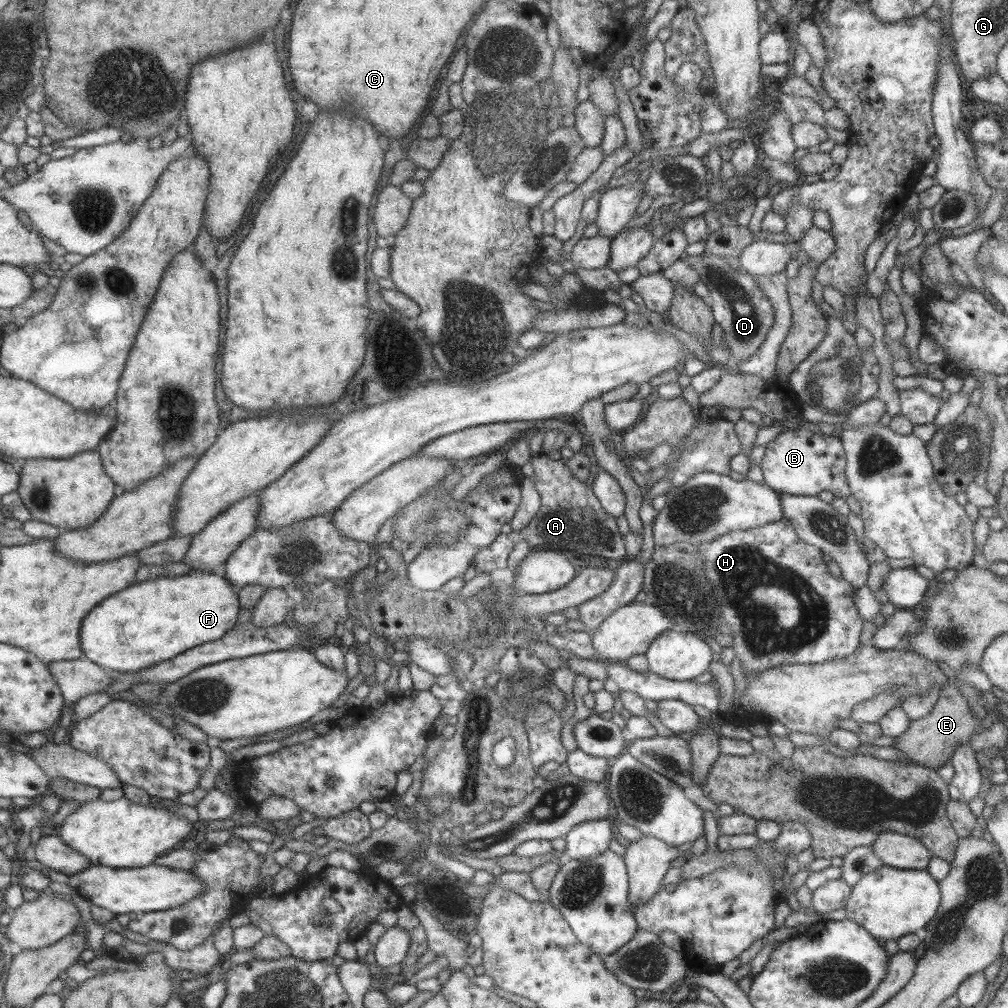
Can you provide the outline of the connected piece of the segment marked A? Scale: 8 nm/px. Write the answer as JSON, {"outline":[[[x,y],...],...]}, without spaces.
{"outline":[[[537,455],[529,460],[532,464],[533,488],[541,498],[541,506],[531,523],[527,524],[521,532],[508,534],[499,533],[489,546],[479,548],[471,562],[469,568],[474,568],[476,574],[488,574],[495,568],[507,567],[507,558],[513,546],[518,542],[525,542],[529,552],[533,550],[553,550],[561,553],[561,550],[570,550],[565,557],[570,564],[578,564],[577,559],[582,559],[580,564],[584,564],[585,554],[591,556],[626,556],[623,545],[625,540],[618,534],[616,519],[611,517],[601,509],[599,500],[593,495],[592,488],[585,485],[585,481],[577,481],[571,476],[567,465],[559,460],[552,460],[547,455]]]}

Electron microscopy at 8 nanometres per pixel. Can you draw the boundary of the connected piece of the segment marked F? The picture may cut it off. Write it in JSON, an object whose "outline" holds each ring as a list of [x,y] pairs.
{"outline":[[[192,571],[183,576],[167,576],[135,583],[105,599],[86,616],[81,629],[84,657],[113,672],[136,673],[163,660],[171,660],[177,654],[183,654],[206,642],[219,640],[235,627],[240,610],[235,590],[221,571]]]}

